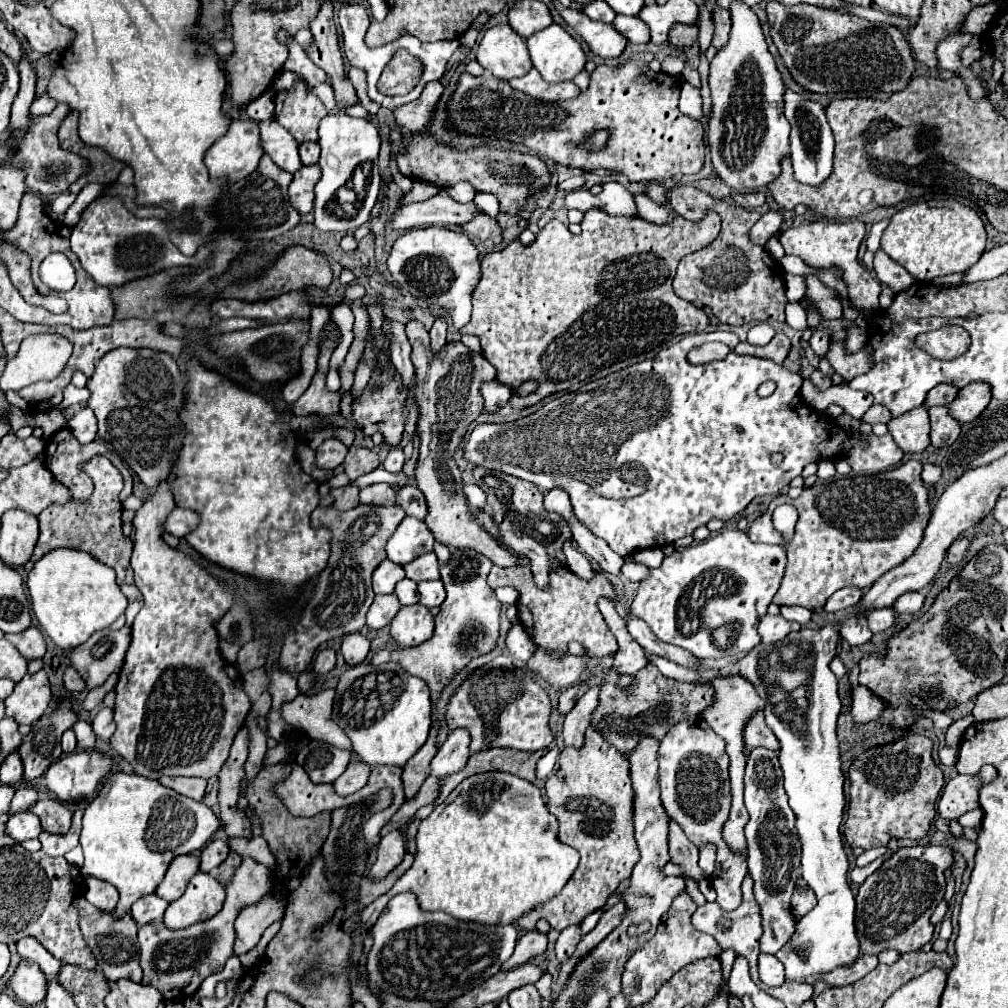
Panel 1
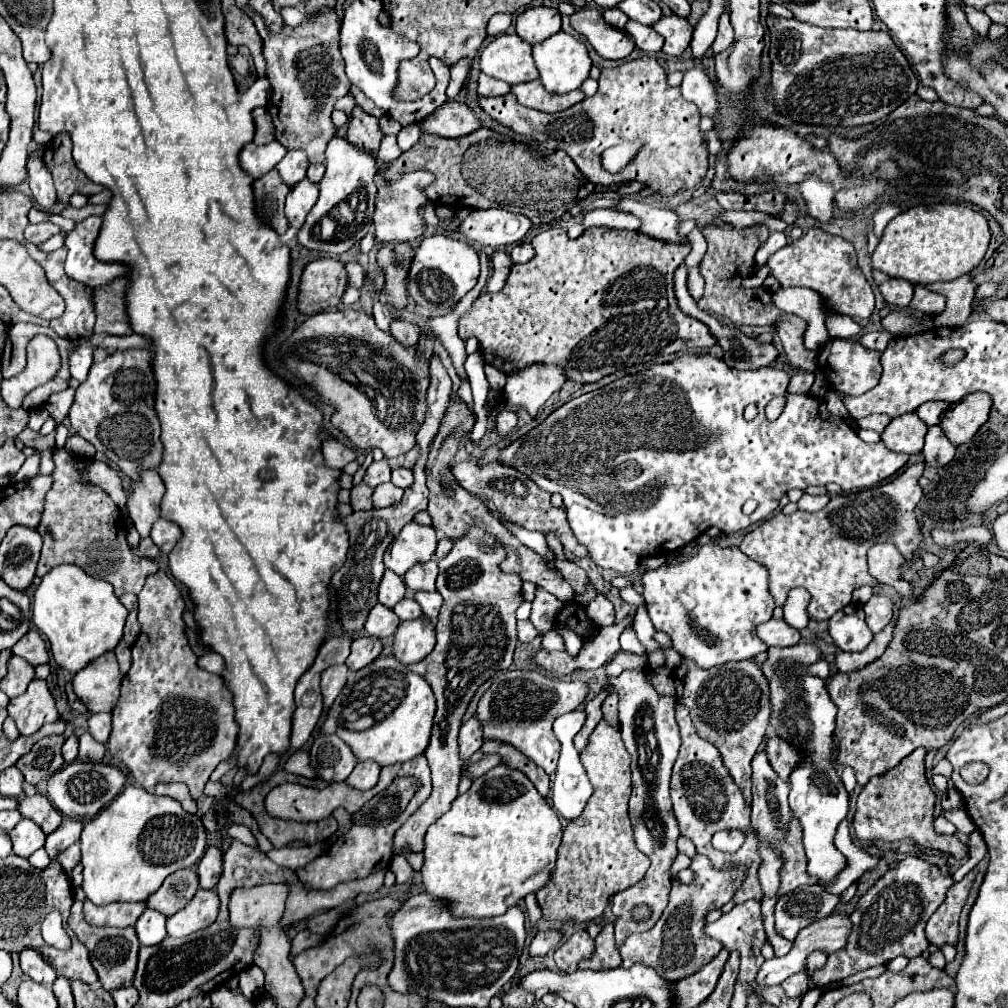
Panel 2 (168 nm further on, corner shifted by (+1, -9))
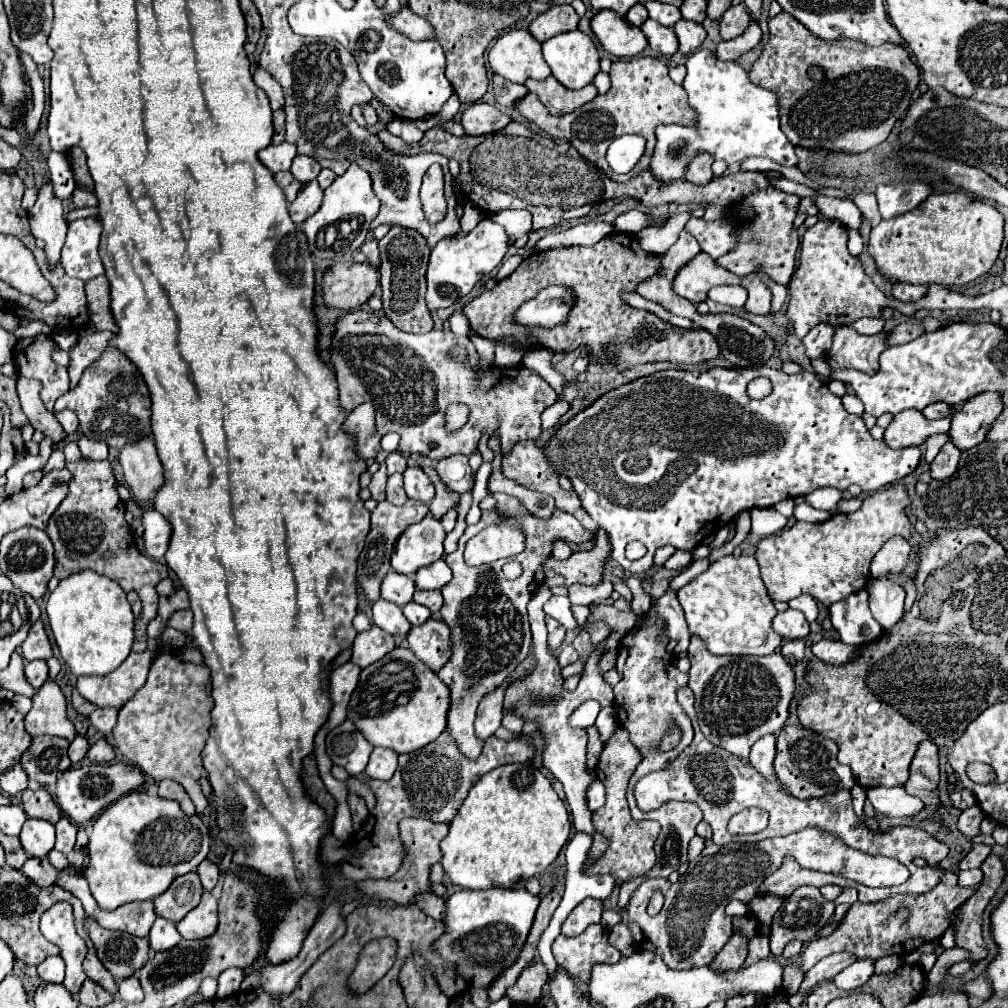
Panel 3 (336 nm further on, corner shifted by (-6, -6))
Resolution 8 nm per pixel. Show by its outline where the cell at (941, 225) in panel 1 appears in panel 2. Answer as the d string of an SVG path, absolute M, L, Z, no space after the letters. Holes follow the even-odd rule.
M935 204L933 208L915 206L893 218L871 260L873 268L887 276L899 276L915 284L949 282L971 272L985 256L991 232L981 212L963 204Z

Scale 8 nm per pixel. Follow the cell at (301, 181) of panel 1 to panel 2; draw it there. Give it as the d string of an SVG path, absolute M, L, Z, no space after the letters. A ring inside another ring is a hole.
M309 178L301 180L297 186L291 188L285 202L285 214L291 226L303 228L305 218L317 200L317 194L319 194L319 188Z

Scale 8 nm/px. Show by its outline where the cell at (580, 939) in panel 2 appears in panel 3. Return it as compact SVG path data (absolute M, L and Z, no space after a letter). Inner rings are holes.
M590 925L578 937L556 937L552 943L556 963L582 983L590 981L590 971L596 963L618 963L622 953L608 943L608 929Z

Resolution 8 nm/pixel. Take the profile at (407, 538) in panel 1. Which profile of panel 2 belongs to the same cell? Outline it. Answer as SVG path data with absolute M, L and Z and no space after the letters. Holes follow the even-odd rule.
M409 522L407 526L403 526L399 536L387 548L385 568L403 576L415 564L431 560L435 548L437 548L437 534L433 532L433 528Z

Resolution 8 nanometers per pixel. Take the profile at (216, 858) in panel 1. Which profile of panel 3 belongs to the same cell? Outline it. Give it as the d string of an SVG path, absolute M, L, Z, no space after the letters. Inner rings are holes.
M204 861L204 863L200 863L200 867L196 869L196 873L200 875L200 881L202 881L202 887L206 889L206 891L212 891L214 887L216 887L216 883L218 883L218 877L220 877L220 869L218 869L218 865L214 865L212 861Z

